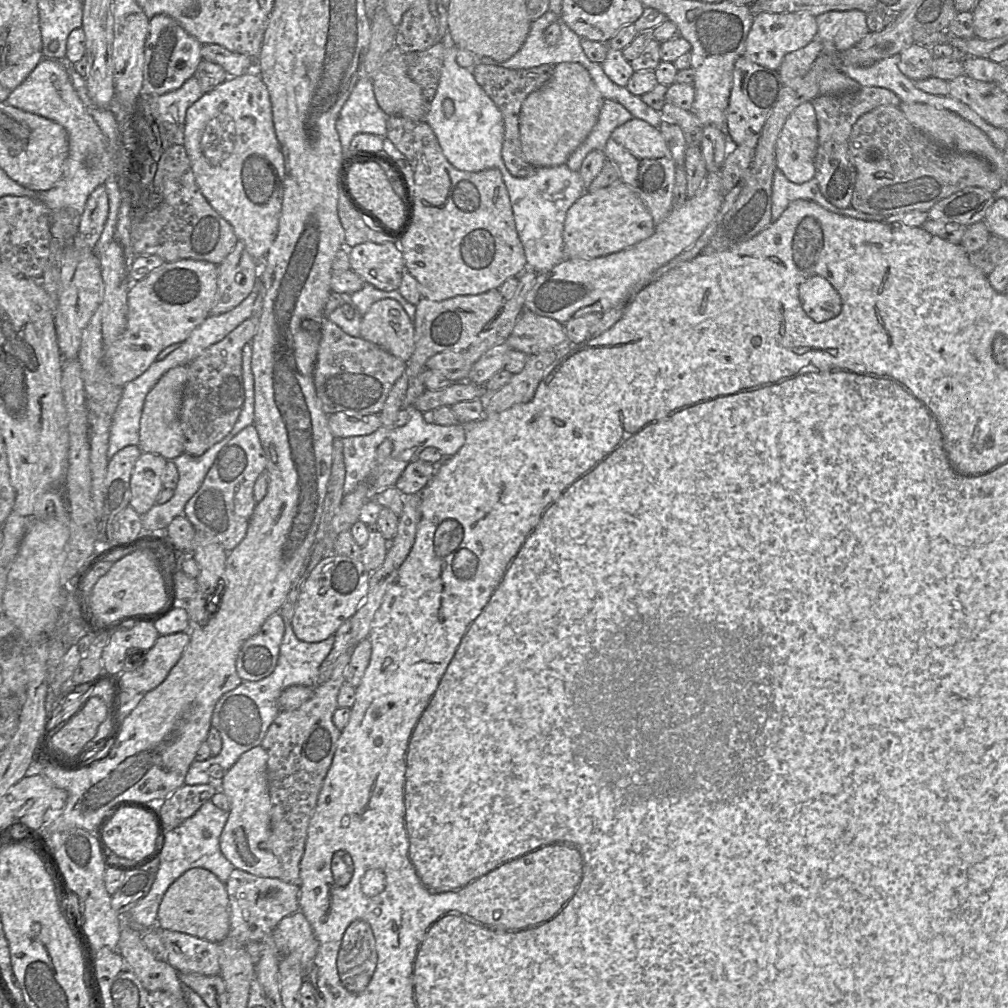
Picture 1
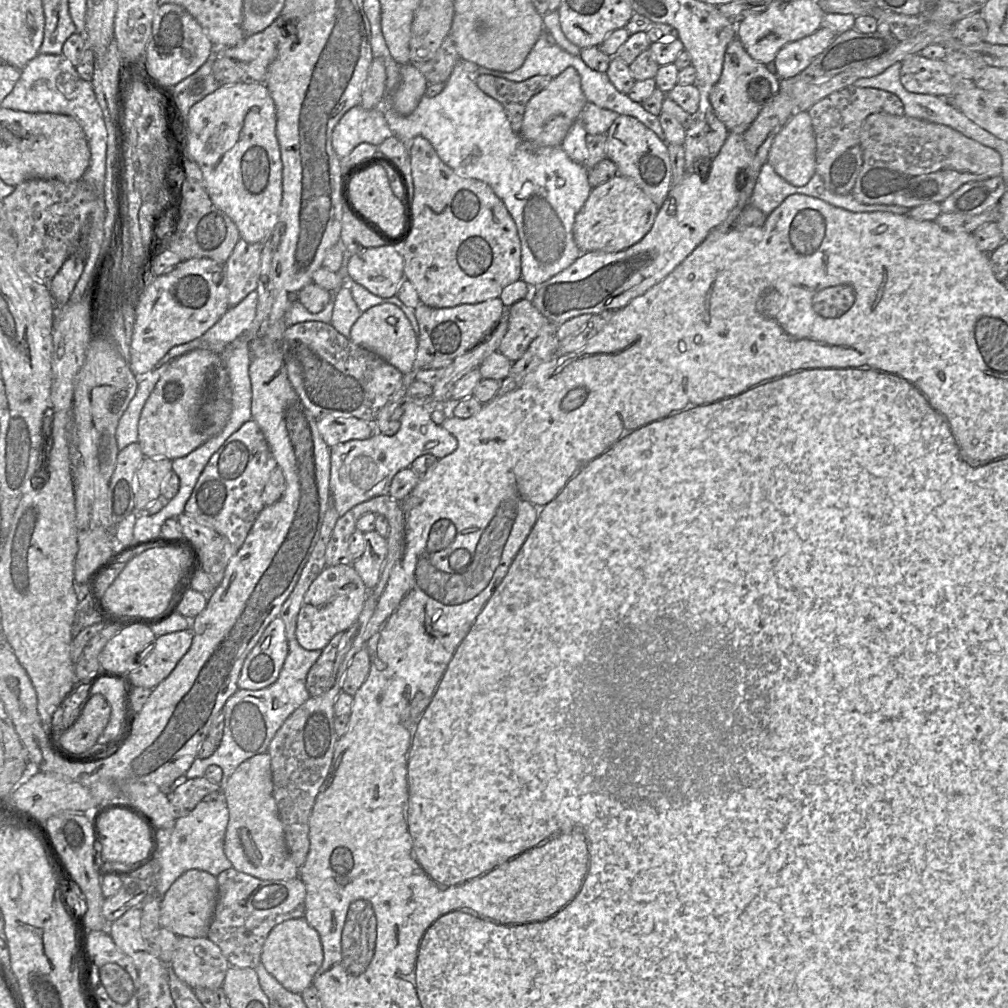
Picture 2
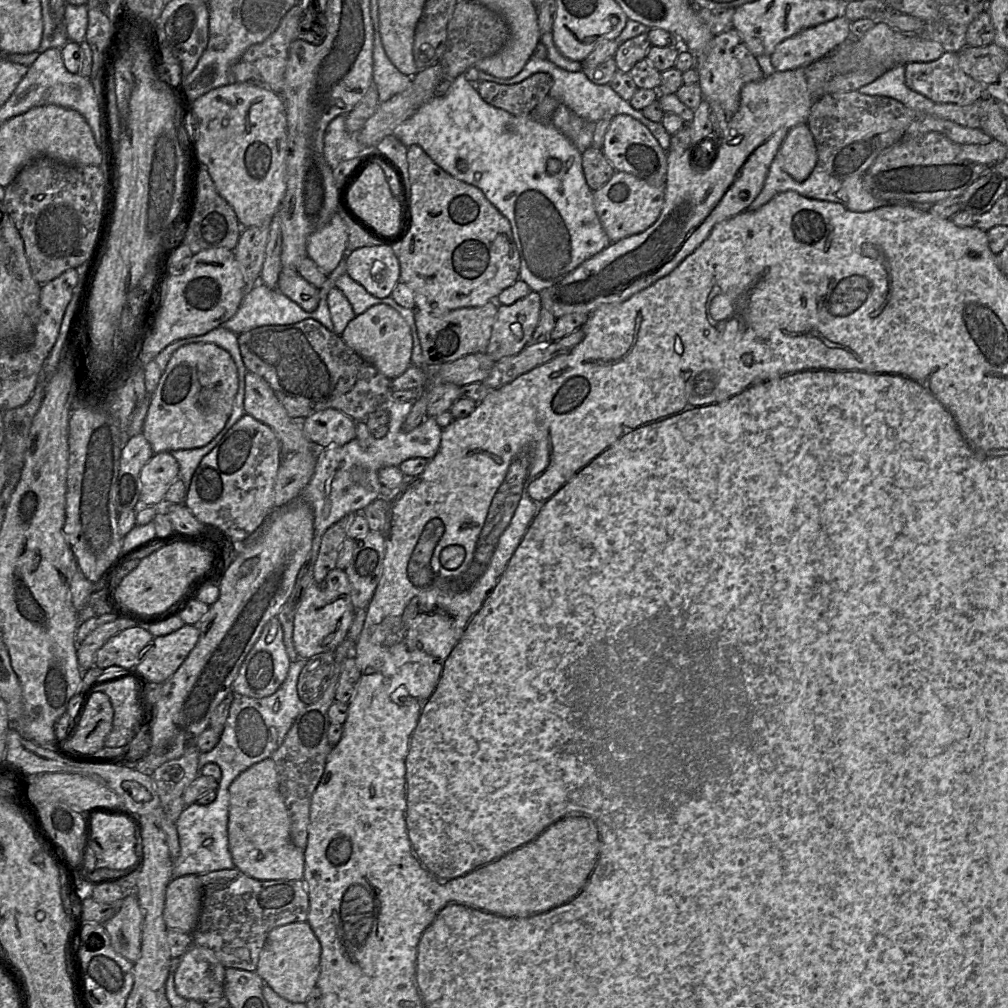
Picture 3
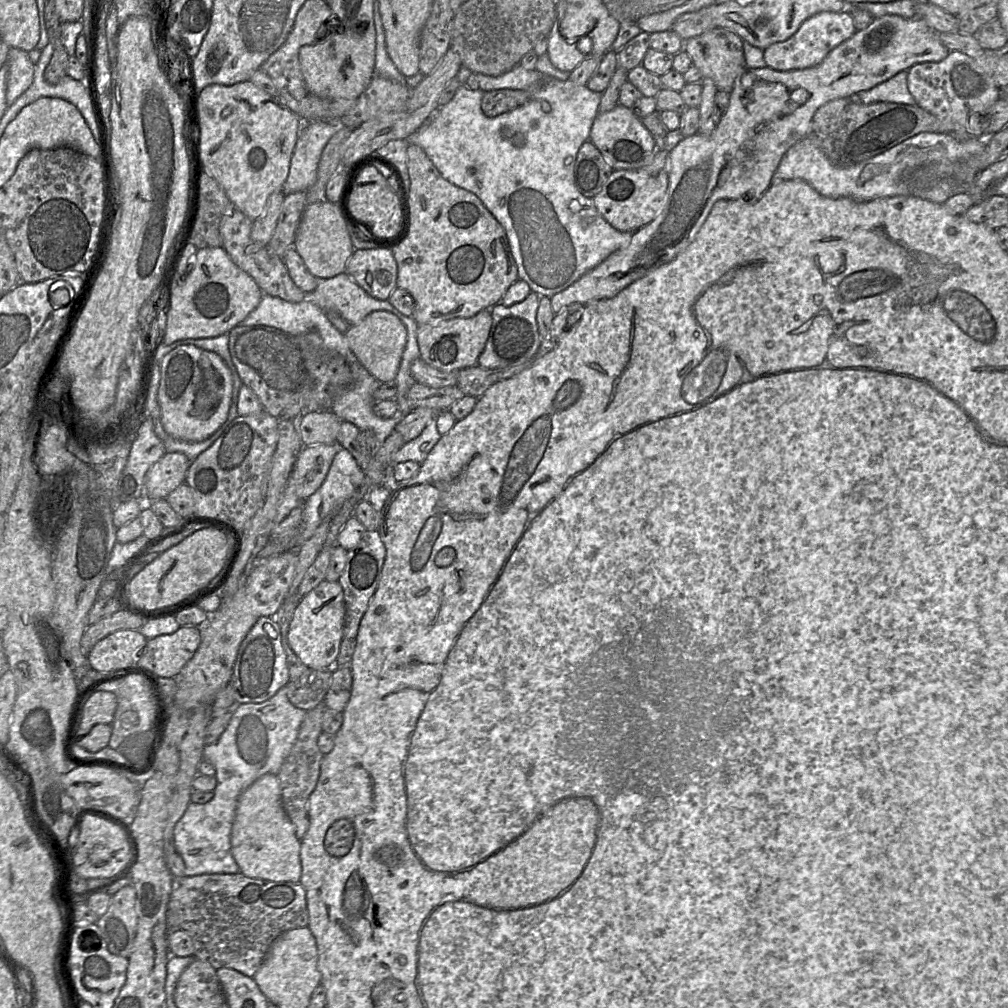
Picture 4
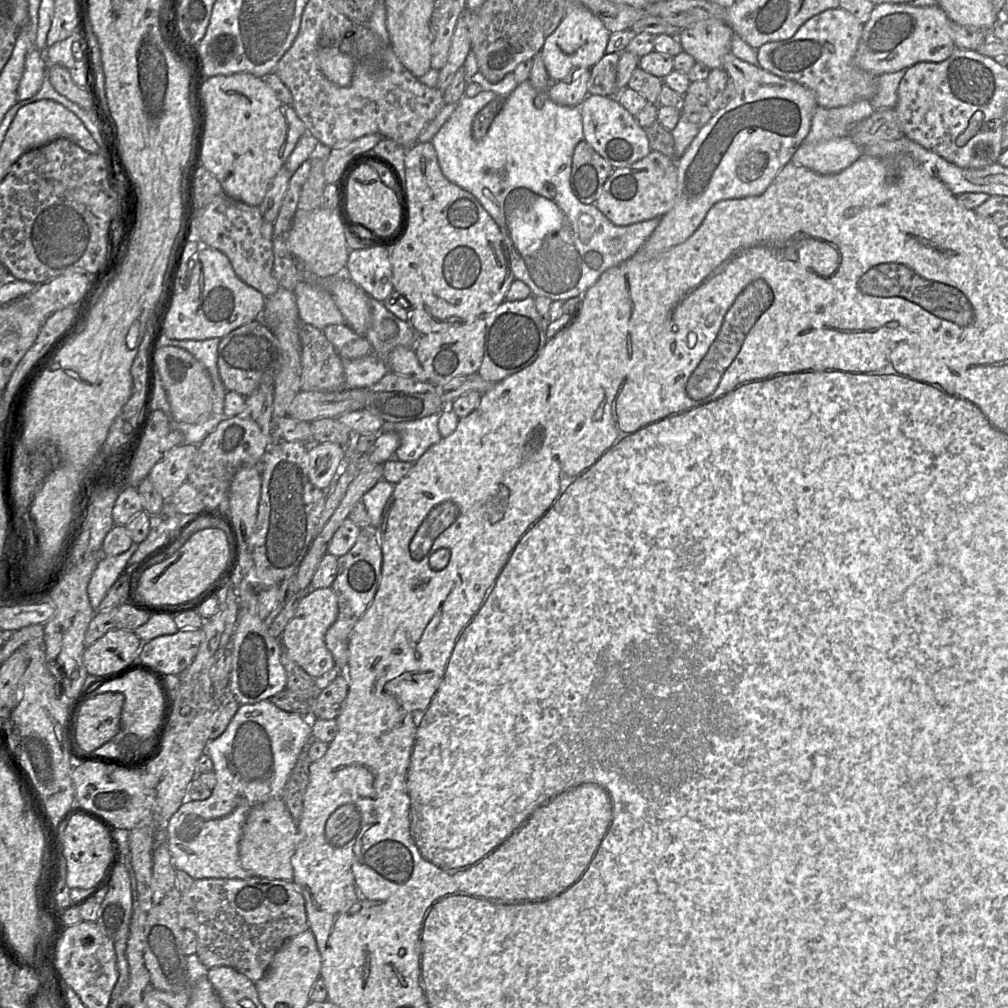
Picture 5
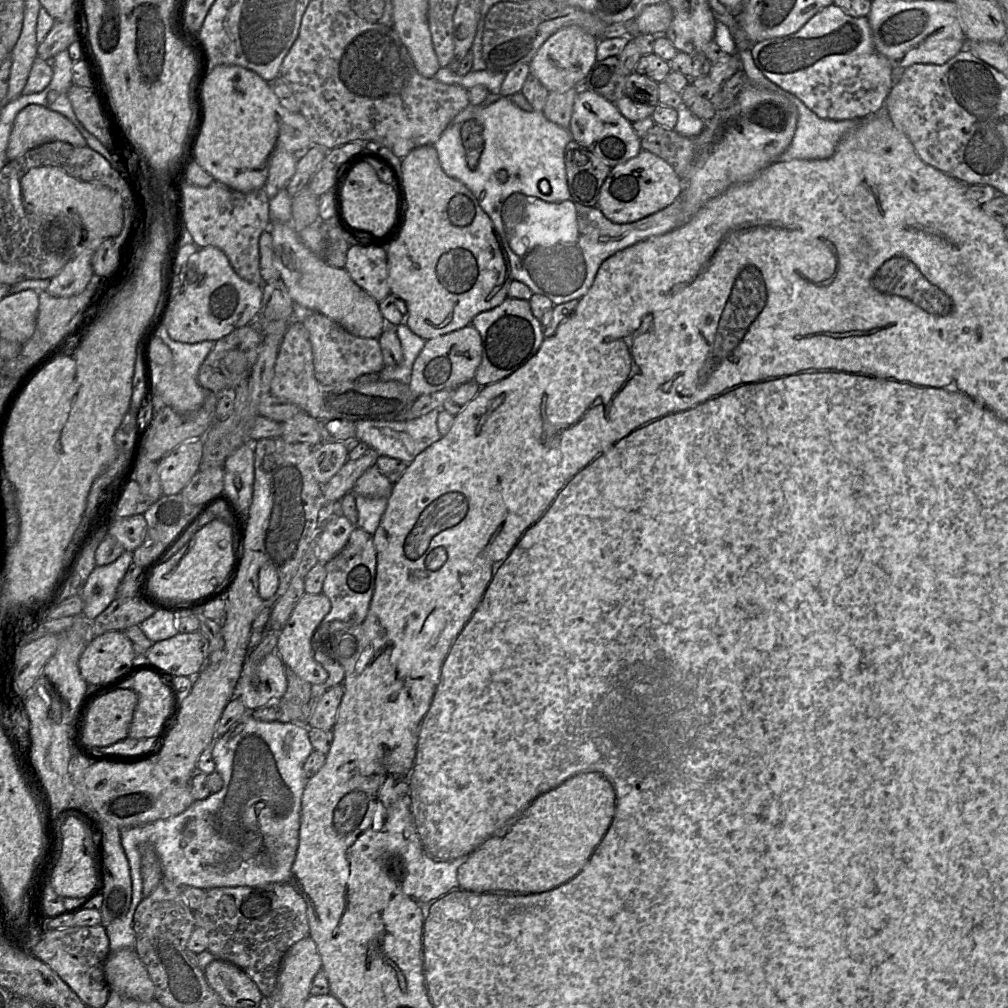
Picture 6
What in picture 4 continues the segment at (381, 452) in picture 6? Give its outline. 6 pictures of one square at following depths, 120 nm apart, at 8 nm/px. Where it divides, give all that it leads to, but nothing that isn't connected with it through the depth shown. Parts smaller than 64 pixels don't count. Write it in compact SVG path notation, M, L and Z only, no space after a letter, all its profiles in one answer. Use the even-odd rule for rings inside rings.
M433 417L417 437L405 443L391 456L392 465L407 461L415 461L421 464L441 436L437 429L436 418Z

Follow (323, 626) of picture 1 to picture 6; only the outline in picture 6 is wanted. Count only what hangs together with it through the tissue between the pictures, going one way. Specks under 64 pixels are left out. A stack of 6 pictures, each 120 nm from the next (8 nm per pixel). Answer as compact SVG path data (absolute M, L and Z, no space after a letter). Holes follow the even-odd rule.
M322 592L319 594L304 593L278 637L275 651L279 654L284 665L293 670L301 679L309 682L311 685L323 684L328 678L327 671L314 657L312 637L330 609L331 602Z

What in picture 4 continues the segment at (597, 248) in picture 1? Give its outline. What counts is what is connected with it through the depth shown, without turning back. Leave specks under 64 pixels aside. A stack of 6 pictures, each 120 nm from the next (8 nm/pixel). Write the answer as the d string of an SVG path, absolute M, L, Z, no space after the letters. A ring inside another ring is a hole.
M657 148L650 164L638 169L612 171L601 190L592 198L599 213L611 226L633 233L659 214L669 186L668 157L669 152Z

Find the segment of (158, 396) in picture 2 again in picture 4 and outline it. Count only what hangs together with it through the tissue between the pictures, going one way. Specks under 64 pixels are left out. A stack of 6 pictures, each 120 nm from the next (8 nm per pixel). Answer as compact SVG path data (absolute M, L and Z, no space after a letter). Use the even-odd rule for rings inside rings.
M180 345L161 362L158 402L164 430L173 438L200 442L209 438L227 419L232 400L231 370L215 352Z

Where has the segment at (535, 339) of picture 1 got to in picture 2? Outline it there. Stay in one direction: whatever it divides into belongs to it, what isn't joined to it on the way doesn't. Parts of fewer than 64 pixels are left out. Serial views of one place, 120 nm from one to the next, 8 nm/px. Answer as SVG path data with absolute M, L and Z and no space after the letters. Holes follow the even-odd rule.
M525 297L506 309L508 329L498 352L515 362L528 349L548 319Z

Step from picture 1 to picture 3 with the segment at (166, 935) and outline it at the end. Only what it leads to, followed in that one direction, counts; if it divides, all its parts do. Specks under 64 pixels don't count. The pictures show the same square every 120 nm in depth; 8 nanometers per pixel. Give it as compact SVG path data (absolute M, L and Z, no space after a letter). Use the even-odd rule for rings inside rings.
M191 944L180 957L174 975L175 991L200 1003L219 999L224 995L225 969L211 949Z

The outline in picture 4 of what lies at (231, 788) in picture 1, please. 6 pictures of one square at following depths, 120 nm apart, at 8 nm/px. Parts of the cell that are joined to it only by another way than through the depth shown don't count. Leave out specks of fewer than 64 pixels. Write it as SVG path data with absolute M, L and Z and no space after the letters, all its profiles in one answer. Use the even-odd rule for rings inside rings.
M262 775L241 793L236 807L231 830L231 854L240 872L247 877L267 881L299 883L302 870L300 841L282 806L277 775Z

